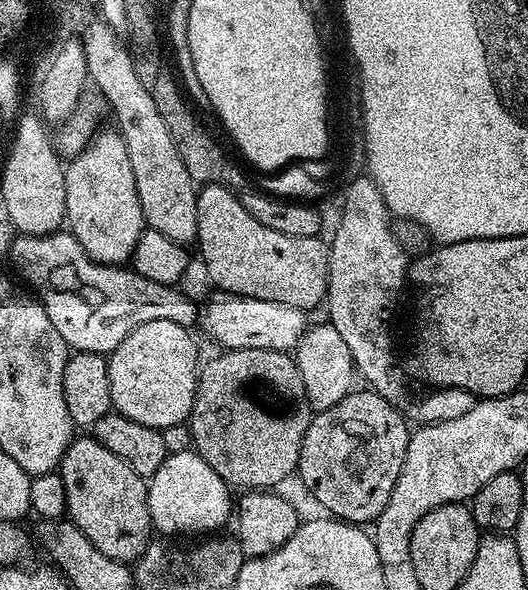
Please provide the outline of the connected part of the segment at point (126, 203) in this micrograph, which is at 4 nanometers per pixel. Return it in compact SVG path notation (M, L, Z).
M115 128L101 132L92 144L77 157L67 162L64 170L66 183L67 216L70 218L70 232L78 239L80 246L86 251L90 260L100 265L123 266L131 262L132 252L138 239L144 234L146 222L142 203L138 199L138 187L134 183L134 167L130 167L130 155L126 151L126 143Z

